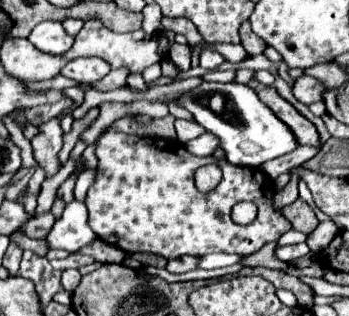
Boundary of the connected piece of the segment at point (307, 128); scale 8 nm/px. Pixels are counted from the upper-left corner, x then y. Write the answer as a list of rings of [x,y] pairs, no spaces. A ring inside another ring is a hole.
[[[268,86],[268,88],[260,90],[258,98],[262,98],[262,102],[266,102],[266,106],[270,106],[270,110],[274,110],[274,114],[278,114],[278,118],[282,118],[282,122],[292,130],[292,134],[294,134],[298,144],[316,146],[316,148],[322,146],[314,124],[310,120],[306,120],[290,102],[286,102],[276,92],[274,86]]]

